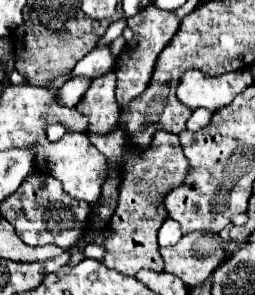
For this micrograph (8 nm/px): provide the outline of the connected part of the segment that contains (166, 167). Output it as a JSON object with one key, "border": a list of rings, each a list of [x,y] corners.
{"border":[[[114,131],[110,135],[88,135],[90,143],[94,143],[94,147],[110,157],[112,161],[116,163],[124,163],[124,175],[122,175],[122,189],[120,189],[120,201],[118,201],[118,209],[116,213],[112,215],[112,221],[110,221],[110,235],[108,239],[102,241],[102,247],[106,251],[102,263],[110,269],[116,269],[124,275],[136,275],[140,269],[150,269],[150,271],[162,271],[162,257],[160,257],[158,239],[158,229],[160,225],[164,223],[164,219],[168,217],[166,215],[166,209],[162,207],[162,199],[166,195],[166,191],[170,191],[170,187],[182,183],[184,175],[186,175],[186,157],[182,153],[182,147],[180,147],[180,139],[174,135],[174,133],[166,133],[166,131],[158,131],[154,135],[154,141],[152,145],[146,149],[146,151],[134,151],[134,147],[130,147],[128,143],[128,137],[126,133],[122,131]]]}

